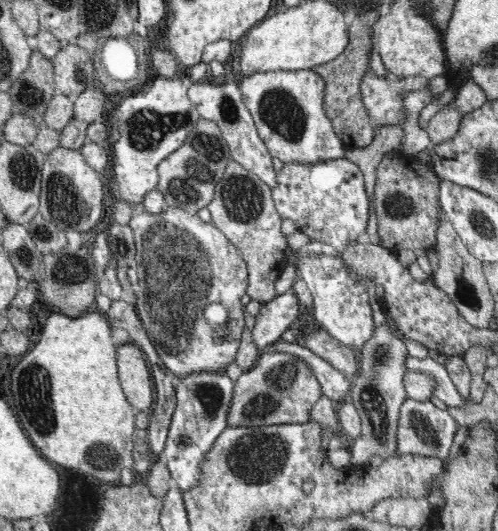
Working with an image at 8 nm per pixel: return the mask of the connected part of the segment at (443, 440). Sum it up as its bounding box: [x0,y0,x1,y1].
[397,398,458,461]

